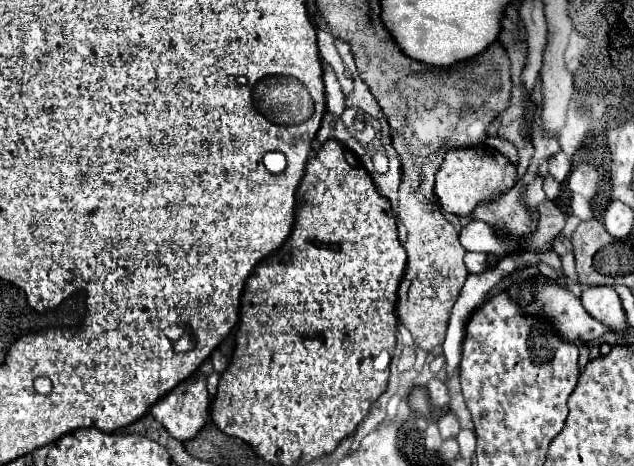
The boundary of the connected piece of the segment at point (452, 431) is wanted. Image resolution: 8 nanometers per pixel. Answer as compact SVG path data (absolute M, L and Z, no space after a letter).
M443 414L437 424L439 424L439 432L441 432L441 438L443 440L455 438L459 434L459 430L461 430L459 428L459 422L457 422L457 418L453 414Z

